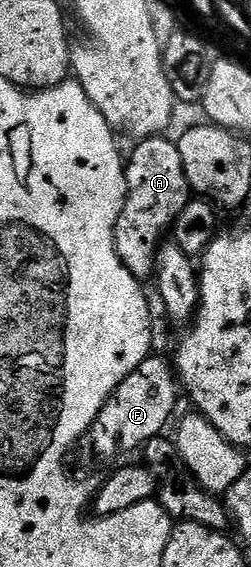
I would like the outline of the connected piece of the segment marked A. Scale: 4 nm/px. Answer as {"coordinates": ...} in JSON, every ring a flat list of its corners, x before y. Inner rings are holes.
{"coordinates":[[142,138,137,143,138,147,127,155,127,197,123,213,119,213,119,221,113,226,113,244,117,256,138,281,144,281,149,274,149,278,154,274,159,263,159,248,170,234,177,215,183,213,191,198,176,142,172,138,165,138]]}

